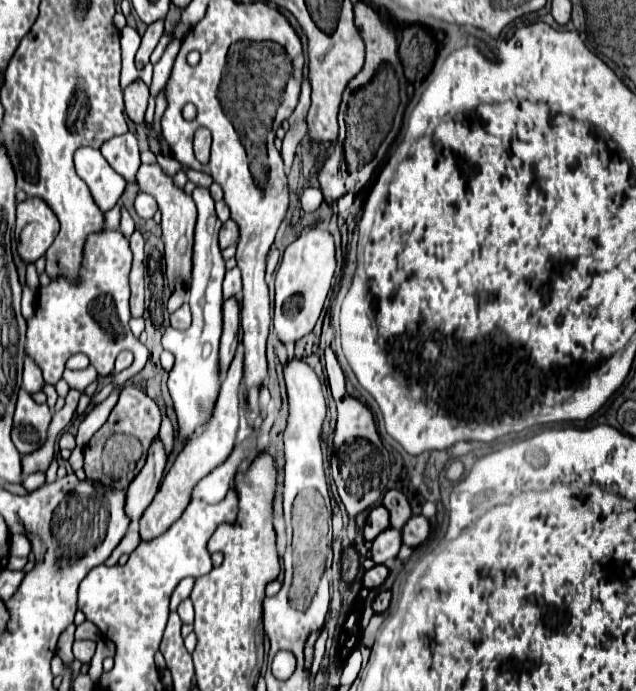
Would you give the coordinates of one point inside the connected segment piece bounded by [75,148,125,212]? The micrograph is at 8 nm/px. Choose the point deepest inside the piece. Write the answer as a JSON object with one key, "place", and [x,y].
{"place":[106,185]}

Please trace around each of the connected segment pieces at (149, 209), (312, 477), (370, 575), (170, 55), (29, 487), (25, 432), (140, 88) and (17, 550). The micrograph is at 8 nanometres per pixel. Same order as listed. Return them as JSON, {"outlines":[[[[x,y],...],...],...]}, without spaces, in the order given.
{"outlines":[[[[141,192],[141,194],[137,196],[137,200],[135,200],[135,210],[137,210],[137,214],[139,214],[141,218],[149,220],[149,218],[155,216],[155,212],[159,210],[159,206],[157,206],[157,202],[153,200],[153,196]]],[[[291,356],[285,364],[285,384],[289,398],[289,422],[285,430],[285,470],[283,470],[283,494],[295,498],[301,488],[315,488],[329,504],[329,482],[323,466],[321,450],[321,426],[327,416],[327,402],[315,370],[301,358]]],[[[373,566],[371,570],[365,572],[363,582],[369,588],[379,588],[387,580],[387,576],[389,576],[389,568],[387,566]]],[[[171,40],[161,56],[161,60],[155,64],[155,70],[153,70],[153,82],[151,82],[151,94],[157,96],[157,92],[167,84],[169,80],[169,72],[171,72],[171,66],[173,66],[173,60],[179,52],[179,46],[181,42],[179,40]]],[[[37,472],[23,479],[22,486],[27,491],[34,491],[45,483],[45,472]]],[[[21,388],[17,398],[13,434],[11,434],[19,454],[25,456],[41,448],[41,444],[45,444],[51,420],[53,420],[53,410],[47,404],[35,404],[31,396]]],[[[139,78],[135,82],[131,82],[125,88],[125,114],[133,120],[133,122],[143,122],[145,110],[147,110],[147,100],[149,100],[149,88],[147,84]]],[[[16,534],[11,536],[10,555],[29,555],[31,553],[31,542],[26,534]]]]}

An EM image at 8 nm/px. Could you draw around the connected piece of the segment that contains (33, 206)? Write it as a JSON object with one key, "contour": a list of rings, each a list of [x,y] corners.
{"contour":[[[41,198],[17,204],[17,252],[23,262],[39,260],[59,232],[59,220]]]}

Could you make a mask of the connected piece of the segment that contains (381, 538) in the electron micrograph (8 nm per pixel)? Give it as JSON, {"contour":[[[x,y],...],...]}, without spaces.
{"contour":[[[395,528],[383,530],[383,532],[373,540],[373,546],[371,546],[373,562],[375,562],[375,564],[385,564],[387,560],[397,558],[399,548],[401,548],[401,530],[395,530]]]}

